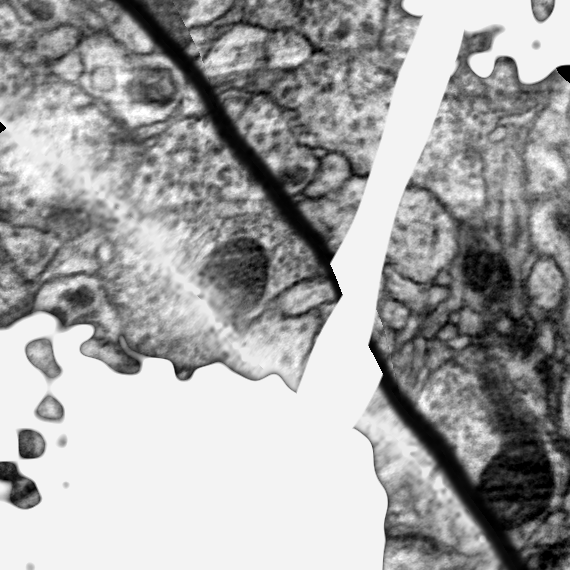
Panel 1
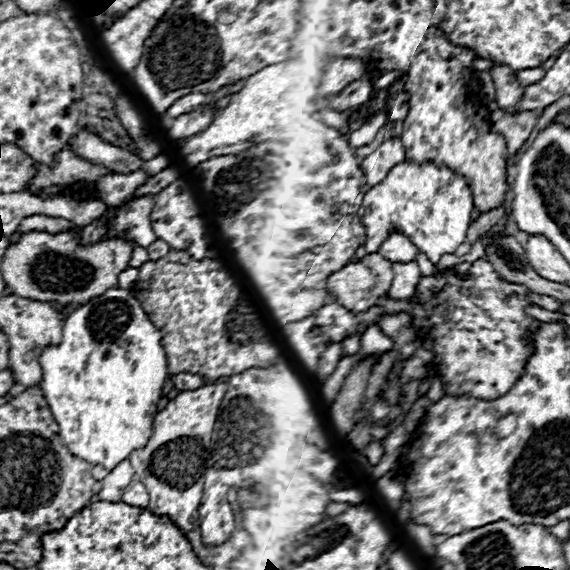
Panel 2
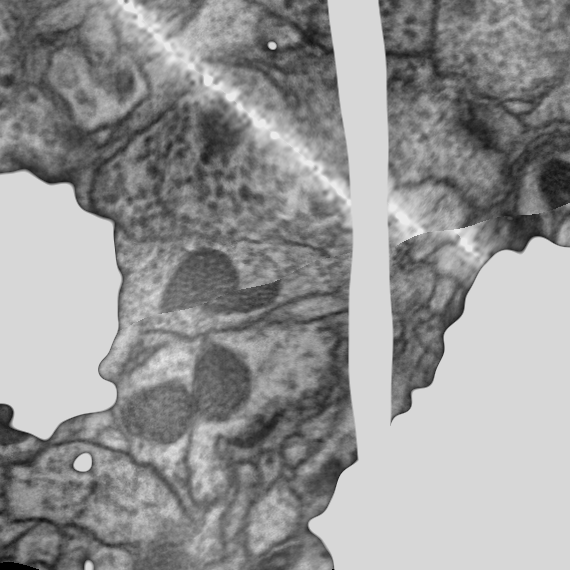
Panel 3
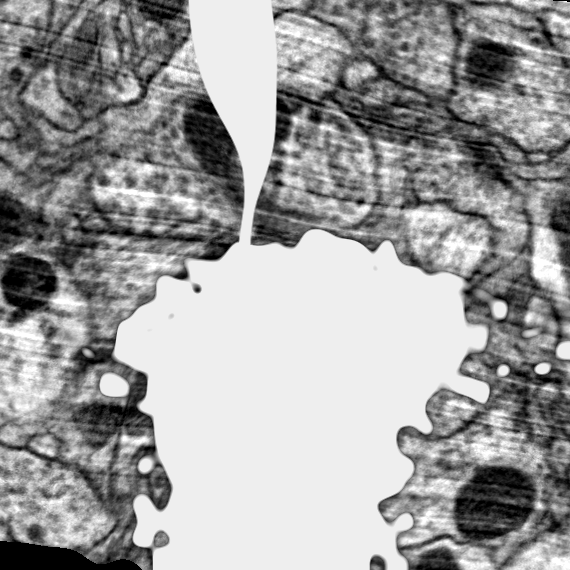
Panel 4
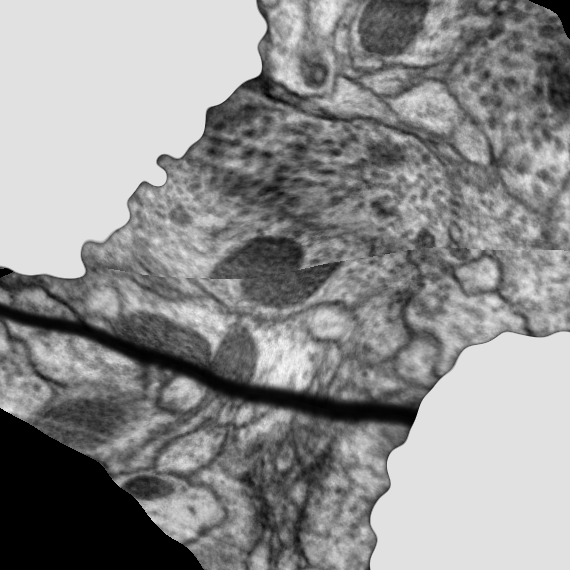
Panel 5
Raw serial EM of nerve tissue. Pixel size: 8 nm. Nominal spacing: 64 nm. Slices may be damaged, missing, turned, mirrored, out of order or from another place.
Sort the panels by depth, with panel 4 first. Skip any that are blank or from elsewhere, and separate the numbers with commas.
4, 2, 3, 5, 1

